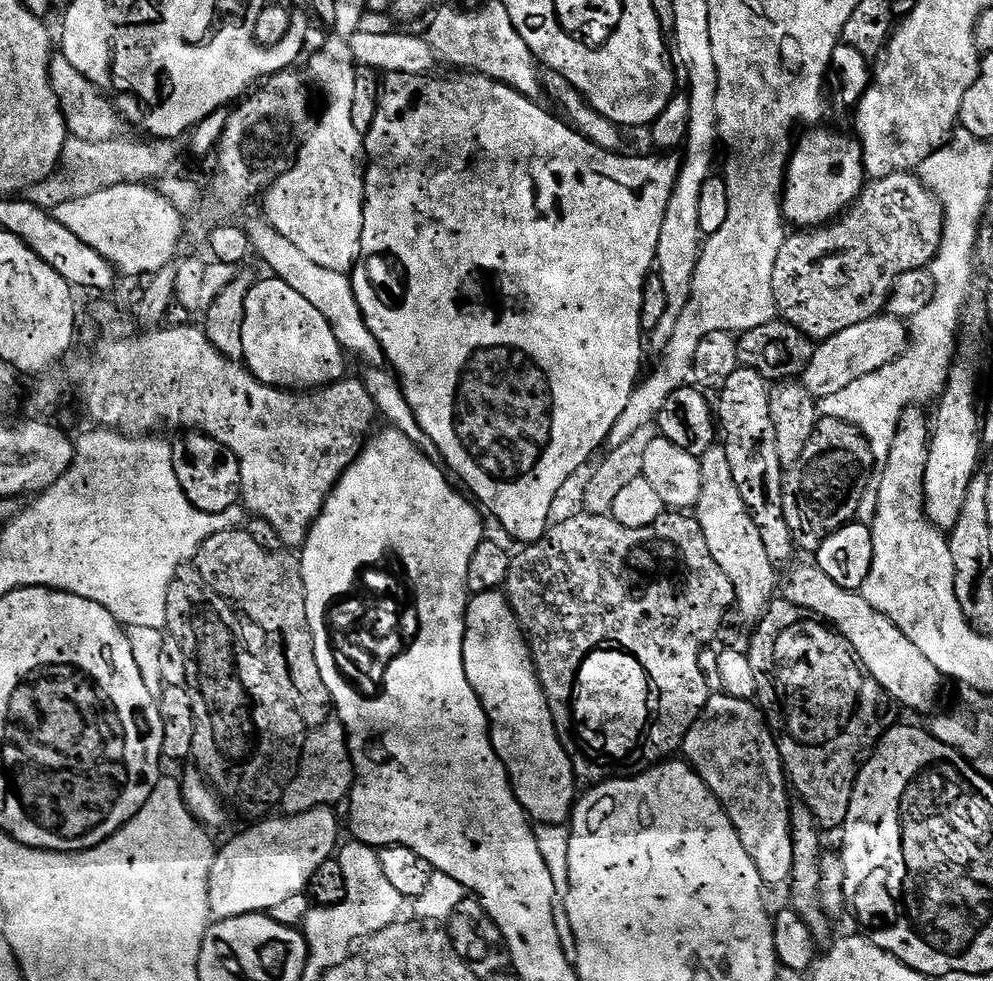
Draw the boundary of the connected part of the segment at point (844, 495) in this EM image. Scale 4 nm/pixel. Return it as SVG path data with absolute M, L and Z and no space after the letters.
M826 416L816 423L810 442L806 442L806 450L802 450L802 458L798 458L798 462L794 462L794 466L784 473L784 517L797 549L804 551L805 548L808 554L815 554L830 534L857 519L856 511L868 492L872 468L876 467L877 462L867 438L850 422Z

